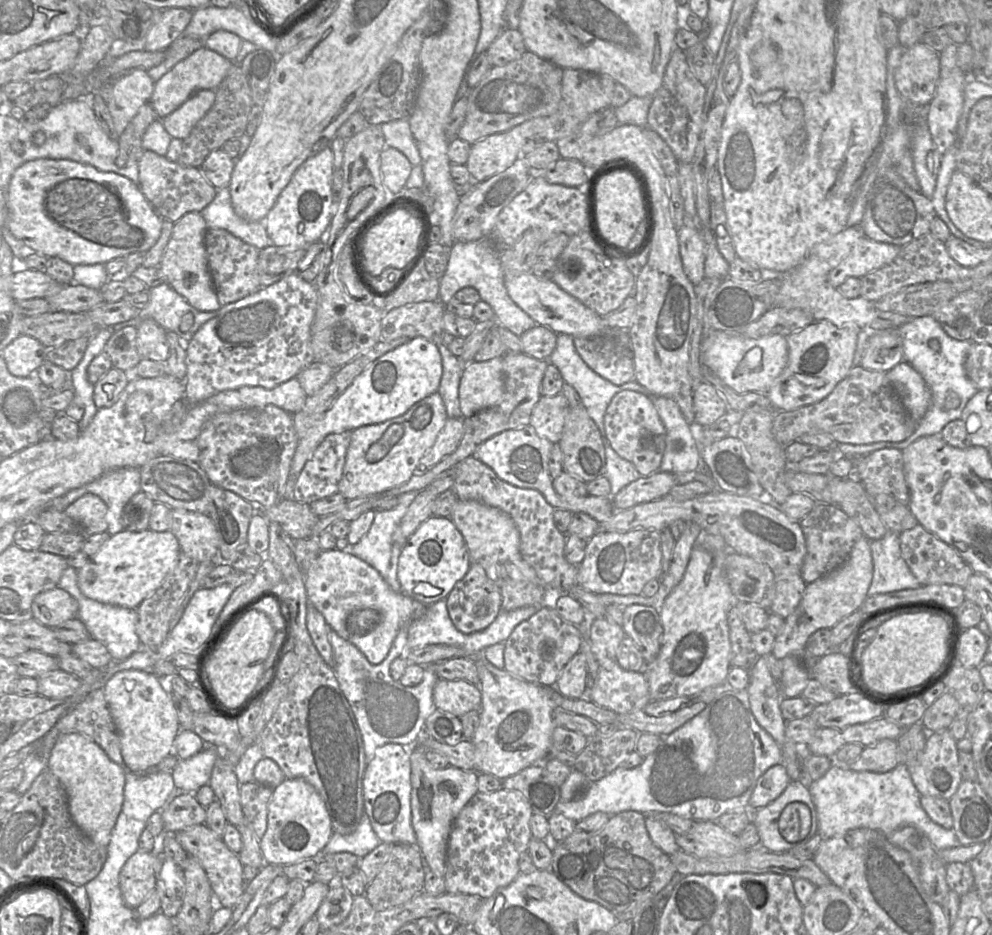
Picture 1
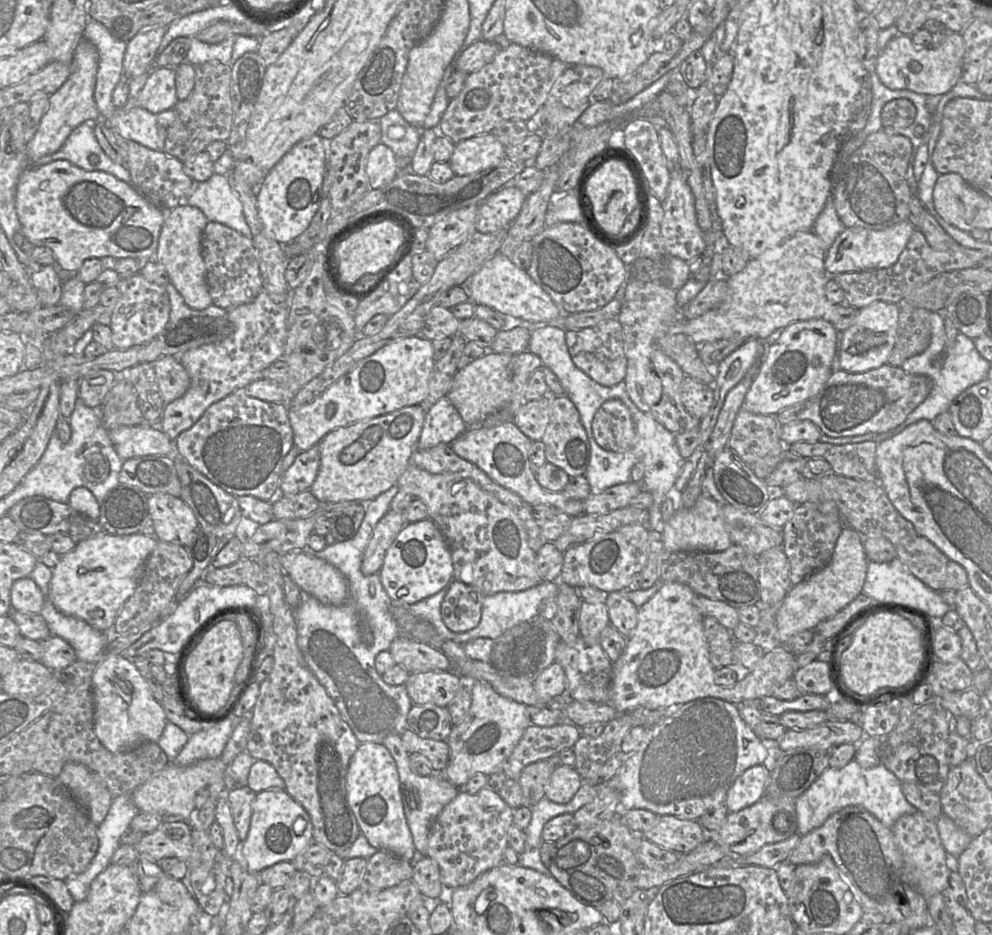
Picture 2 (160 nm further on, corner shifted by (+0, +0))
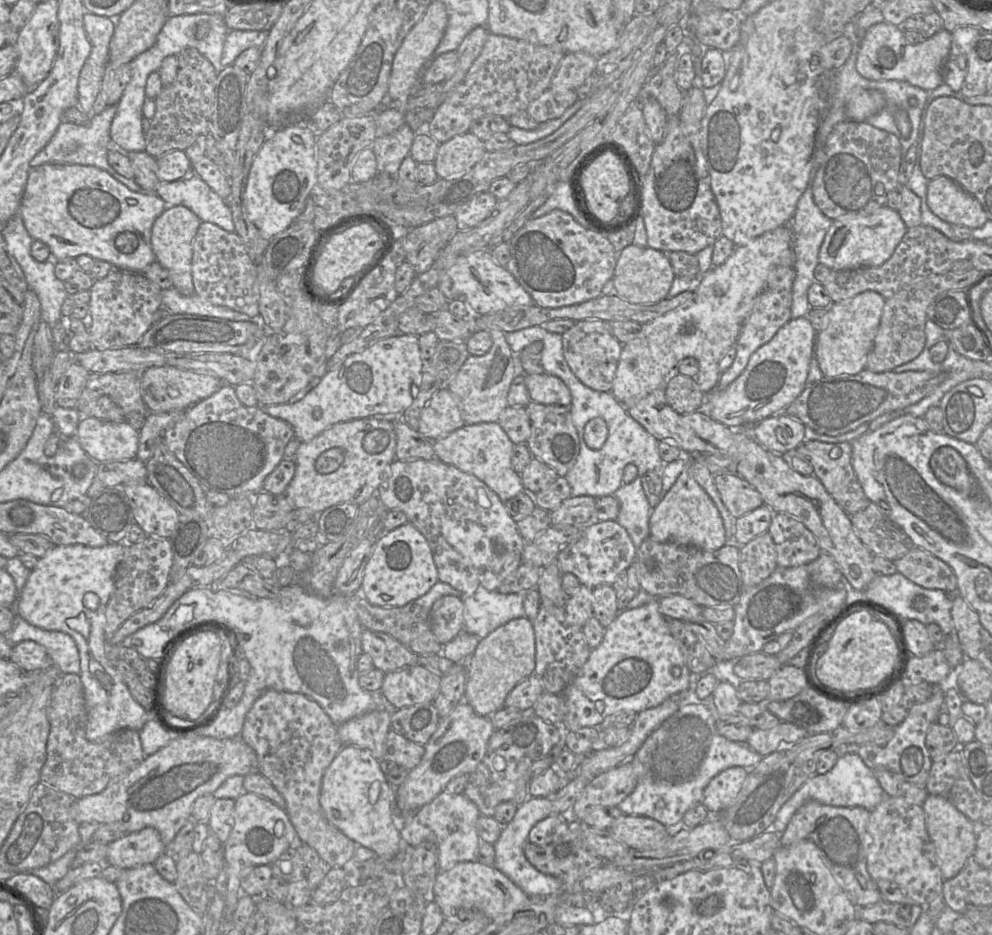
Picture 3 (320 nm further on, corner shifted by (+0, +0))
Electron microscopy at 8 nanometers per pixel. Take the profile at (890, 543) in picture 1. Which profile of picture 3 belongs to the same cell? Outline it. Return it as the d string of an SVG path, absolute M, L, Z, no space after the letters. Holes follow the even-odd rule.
M897 571L892 575L877 574L862 592L864 597L883 604L899 618L918 620L925 625L935 623L945 636L954 634L951 616L952 602L943 590L921 587Z

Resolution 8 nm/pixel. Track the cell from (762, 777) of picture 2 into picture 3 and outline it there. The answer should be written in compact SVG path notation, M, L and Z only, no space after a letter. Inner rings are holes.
M733 766L723 770L709 782L704 790L702 804L711 814L718 814L735 802L748 771L744 767Z

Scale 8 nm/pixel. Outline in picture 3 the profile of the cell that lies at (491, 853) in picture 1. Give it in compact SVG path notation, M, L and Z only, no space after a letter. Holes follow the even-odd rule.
M442 791L430 802L414 813L408 813L398 826L403 844L417 846L425 840L434 841L438 847L438 866L440 871L451 869L459 862L476 861L481 838L476 823L481 815L474 802L464 793L456 794Z

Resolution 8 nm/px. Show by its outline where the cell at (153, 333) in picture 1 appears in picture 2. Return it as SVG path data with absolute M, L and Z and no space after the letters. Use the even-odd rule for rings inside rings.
M141 273L121 277L117 287L120 298L111 314L110 329L114 348L126 350L149 342L166 326L170 317L170 301L163 286L151 283Z

